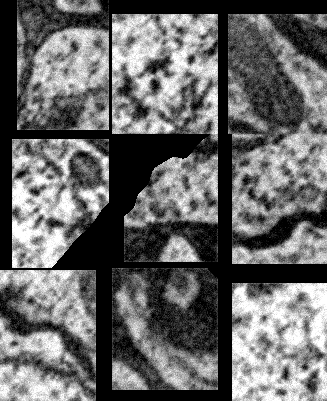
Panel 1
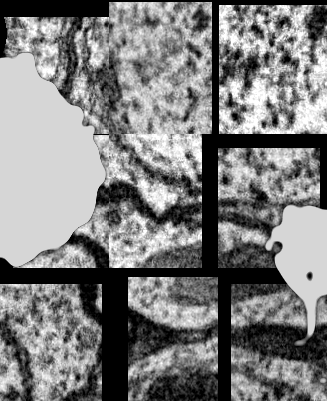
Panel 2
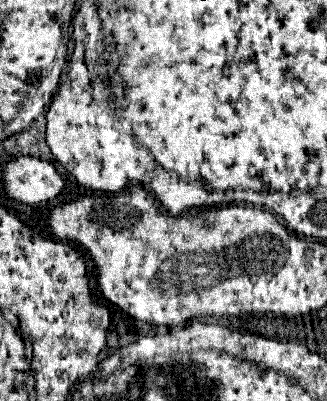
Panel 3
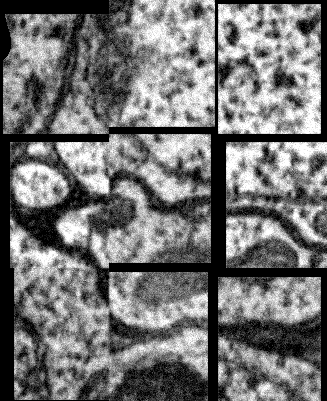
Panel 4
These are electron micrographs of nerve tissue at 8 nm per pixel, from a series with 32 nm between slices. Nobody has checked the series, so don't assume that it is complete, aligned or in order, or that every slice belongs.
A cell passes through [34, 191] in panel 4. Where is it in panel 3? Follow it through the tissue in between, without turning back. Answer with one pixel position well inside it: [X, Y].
[29, 180]

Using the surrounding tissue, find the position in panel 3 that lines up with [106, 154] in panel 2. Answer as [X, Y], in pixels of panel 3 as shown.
[94, 153]

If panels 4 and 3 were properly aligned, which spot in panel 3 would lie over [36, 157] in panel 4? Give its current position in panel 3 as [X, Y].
[27, 149]

